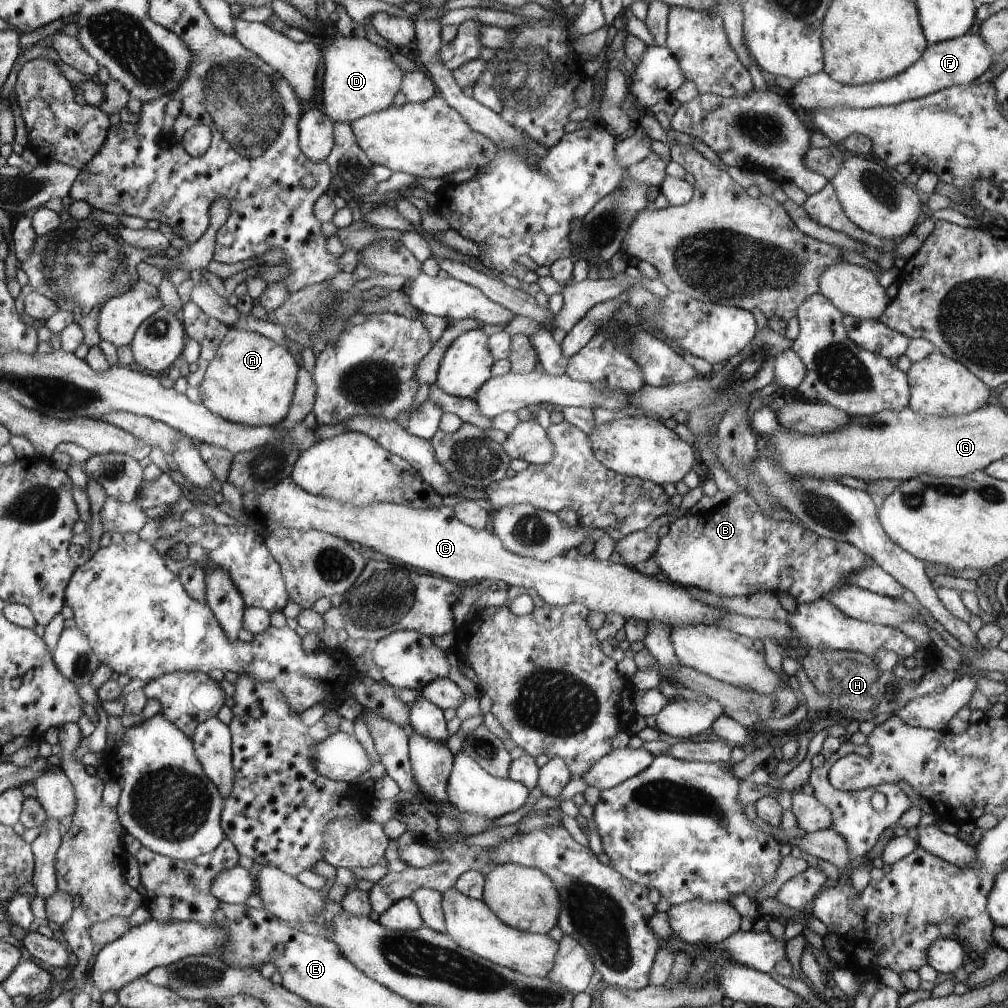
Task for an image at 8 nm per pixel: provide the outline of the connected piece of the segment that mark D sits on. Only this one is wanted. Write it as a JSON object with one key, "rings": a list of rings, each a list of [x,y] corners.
{"rings":[[[358,35],[331,36],[324,55],[324,82],[322,82],[322,108],[332,122],[357,121],[366,115],[388,108],[400,92],[404,72],[396,65],[393,52]]]}

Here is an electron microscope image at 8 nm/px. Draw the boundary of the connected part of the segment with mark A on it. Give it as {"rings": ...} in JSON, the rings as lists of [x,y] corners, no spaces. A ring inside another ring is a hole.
{"rings":[[[230,328],[199,386],[204,406],[224,420],[251,427],[278,426],[289,414],[299,372],[292,354],[280,343],[257,332]]]}

